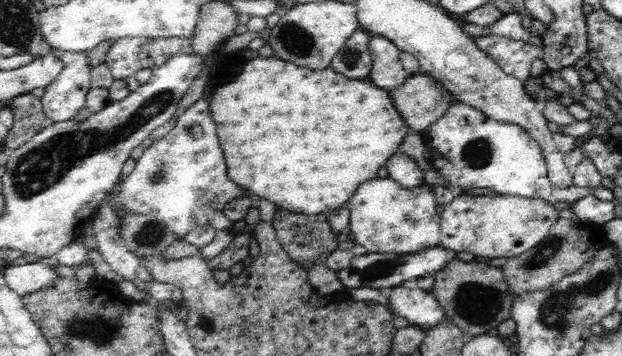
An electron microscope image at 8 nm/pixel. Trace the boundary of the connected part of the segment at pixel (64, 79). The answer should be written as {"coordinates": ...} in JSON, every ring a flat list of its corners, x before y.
{"coordinates":[[50,52,63,61,63,70,45,89,42,110,52,122,63,122,73,119,80,108,85,107,87,92,91,90,90,64,88,52]]}

